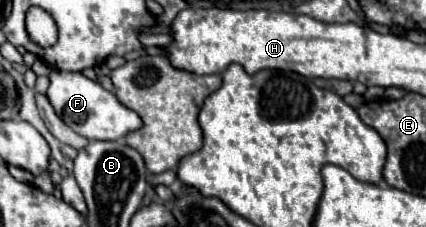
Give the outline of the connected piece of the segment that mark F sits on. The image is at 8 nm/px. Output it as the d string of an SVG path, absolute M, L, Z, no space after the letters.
M55 71L49 73L49 89L47 99L53 105L55 113L79 135L87 139L101 139L101 141L113 141L123 139L129 131L135 131L141 127L141 119L135 111L123 107L119 99L103 89L97 81L91 81L83 77L81 73L67 73L67 71Z

